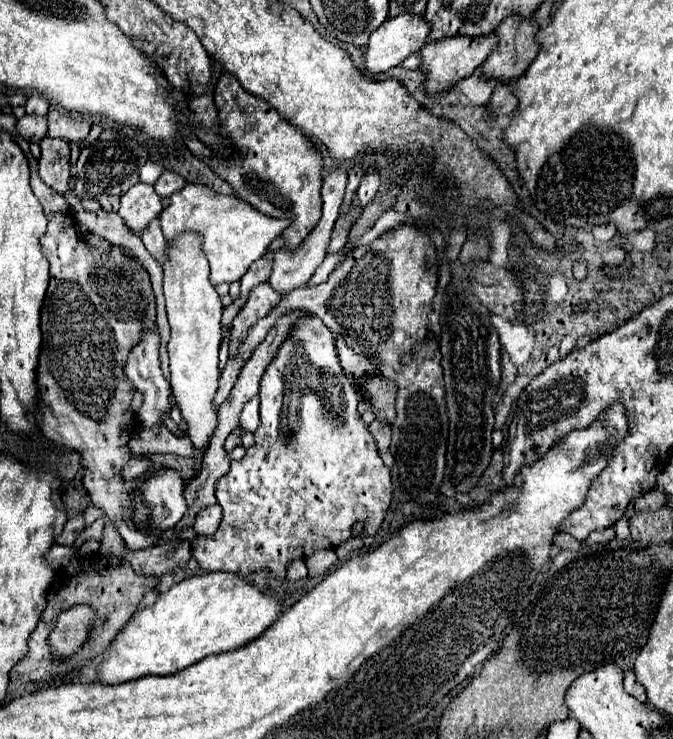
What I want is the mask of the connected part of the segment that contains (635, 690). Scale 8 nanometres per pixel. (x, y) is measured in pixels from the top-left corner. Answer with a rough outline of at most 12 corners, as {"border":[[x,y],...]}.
{"border":[[631,670],[625,672],[623,686],[631,696],[647,702],[645,688]]}

